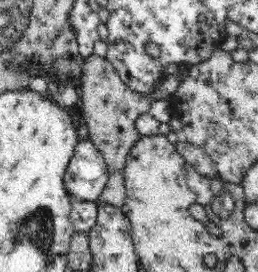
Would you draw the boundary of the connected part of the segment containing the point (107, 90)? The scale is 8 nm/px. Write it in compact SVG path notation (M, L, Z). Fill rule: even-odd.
M93 53L84 60L80 83L80 100L82 108L82 118L85 120L90 132L90 140L104 156L108 166L109 178L105 190L98 198L98 204L109 202L115 206L121 206L126 197L126 186L124 183L124 168L130 150L135 143L139 142L142 134L136 129L135 121L142 114L149 113L151 104L157 100L170 100L177 90L179 90L180 80L178 74L168 76L167 80L160 82L158 88L141 94L128 88L115 71L113 65L106 57L99 57Z

